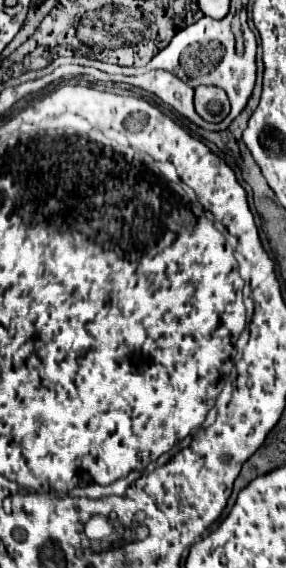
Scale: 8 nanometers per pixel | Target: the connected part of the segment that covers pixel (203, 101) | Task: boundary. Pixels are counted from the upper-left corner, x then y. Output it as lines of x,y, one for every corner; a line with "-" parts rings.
196,87
194,91
194,105
202,119
220,123
230,113
228,95
220,87

